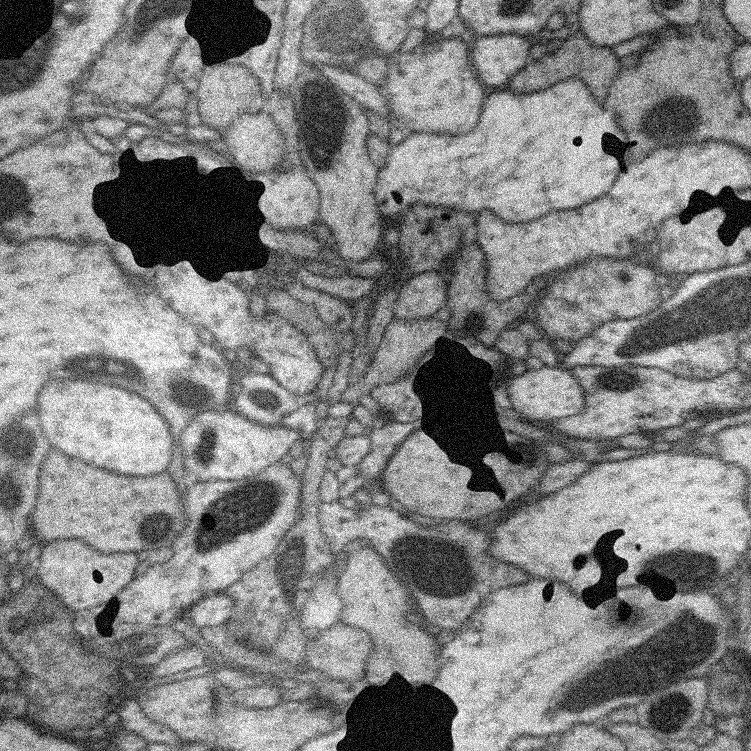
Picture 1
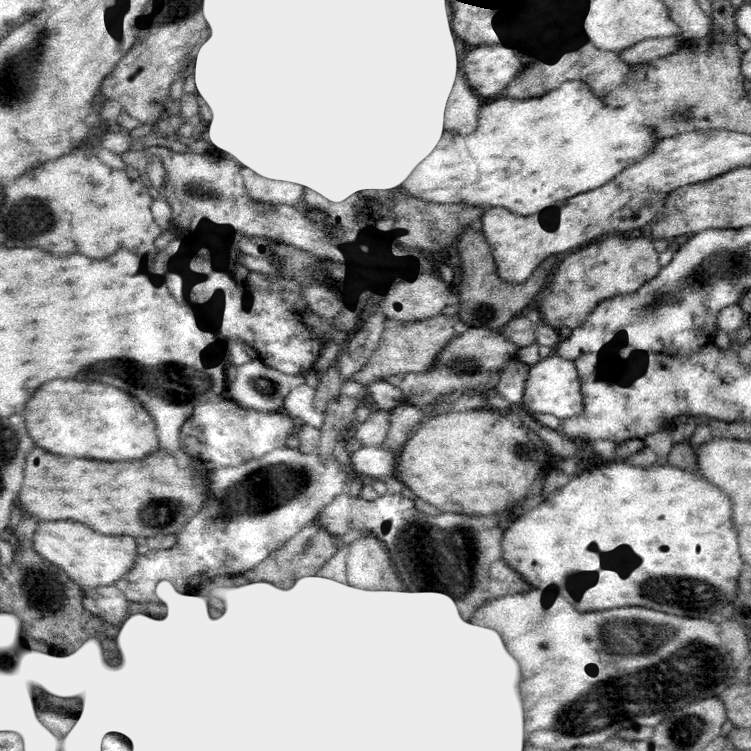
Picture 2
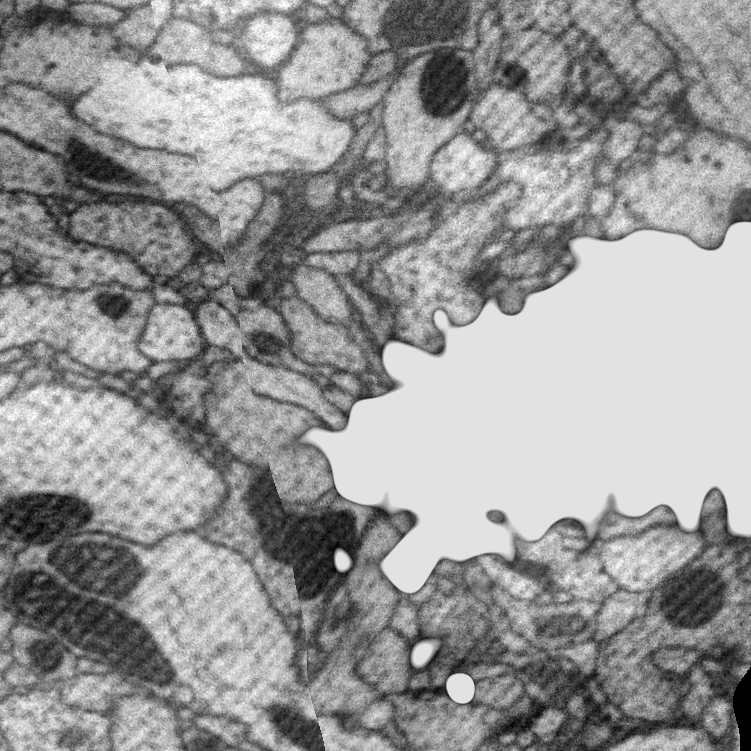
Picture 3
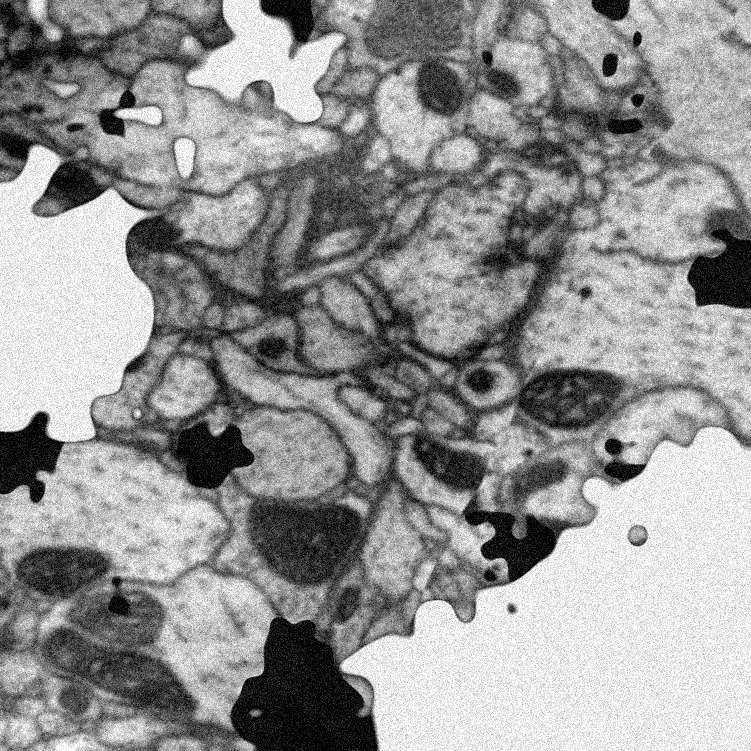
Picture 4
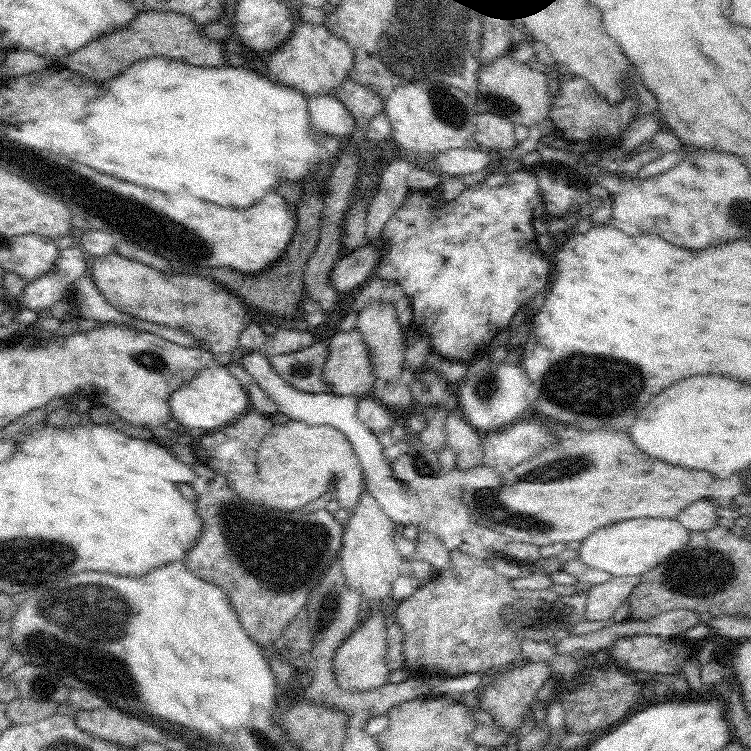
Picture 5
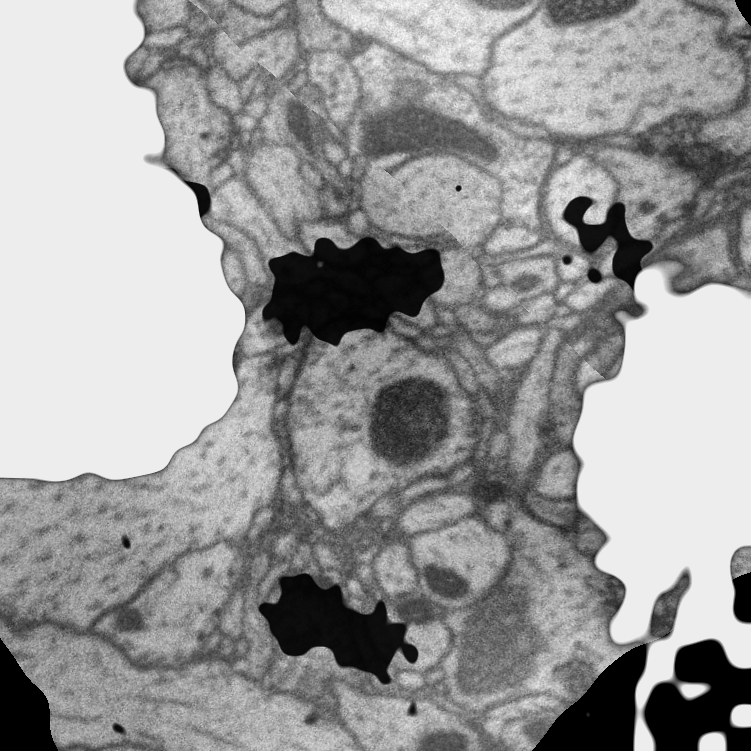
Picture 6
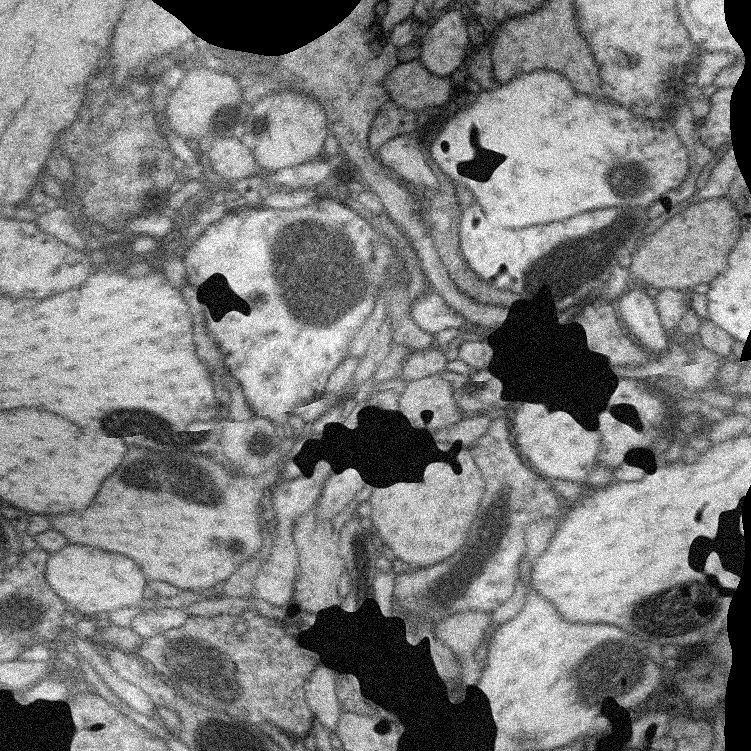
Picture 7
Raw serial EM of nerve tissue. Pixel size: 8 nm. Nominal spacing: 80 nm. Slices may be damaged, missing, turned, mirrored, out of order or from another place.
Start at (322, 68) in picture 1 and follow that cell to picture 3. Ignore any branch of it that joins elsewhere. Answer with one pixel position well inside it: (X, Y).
(347, 105)

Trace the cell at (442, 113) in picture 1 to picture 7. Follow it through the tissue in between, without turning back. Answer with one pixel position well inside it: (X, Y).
(408, 83)

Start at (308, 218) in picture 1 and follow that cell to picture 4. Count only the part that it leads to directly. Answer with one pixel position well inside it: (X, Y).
(462, 157)

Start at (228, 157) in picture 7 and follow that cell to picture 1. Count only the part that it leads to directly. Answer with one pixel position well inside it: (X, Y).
(257, 143)

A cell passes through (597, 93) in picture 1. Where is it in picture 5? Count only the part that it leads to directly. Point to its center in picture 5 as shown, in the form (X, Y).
(153, 35)

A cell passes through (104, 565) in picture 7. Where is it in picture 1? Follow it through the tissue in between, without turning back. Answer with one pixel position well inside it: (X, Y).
(85, 581)

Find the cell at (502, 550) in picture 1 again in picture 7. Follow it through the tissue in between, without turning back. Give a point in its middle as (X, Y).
(679, 554)

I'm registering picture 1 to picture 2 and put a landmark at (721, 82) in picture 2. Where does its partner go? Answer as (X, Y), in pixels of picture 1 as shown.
(716, 76)

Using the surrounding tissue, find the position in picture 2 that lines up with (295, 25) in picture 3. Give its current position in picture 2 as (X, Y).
(467, 53)

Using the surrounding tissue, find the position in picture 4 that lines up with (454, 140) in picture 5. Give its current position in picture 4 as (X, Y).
(443, 122)

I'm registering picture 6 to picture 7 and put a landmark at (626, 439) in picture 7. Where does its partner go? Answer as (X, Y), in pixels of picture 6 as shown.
(640, 168)

